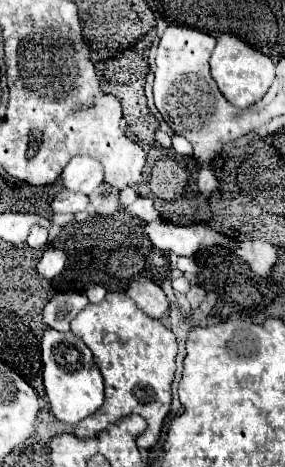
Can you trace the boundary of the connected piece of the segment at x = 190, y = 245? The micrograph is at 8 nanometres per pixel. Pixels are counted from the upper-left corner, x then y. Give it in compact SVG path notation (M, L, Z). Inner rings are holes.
M156 220L146 224L146 232L156 248L174 252L178 256L194 256L202 248L220 246L224 240L228 240L224 234L216 232L206 224L176 226L176 224Z

